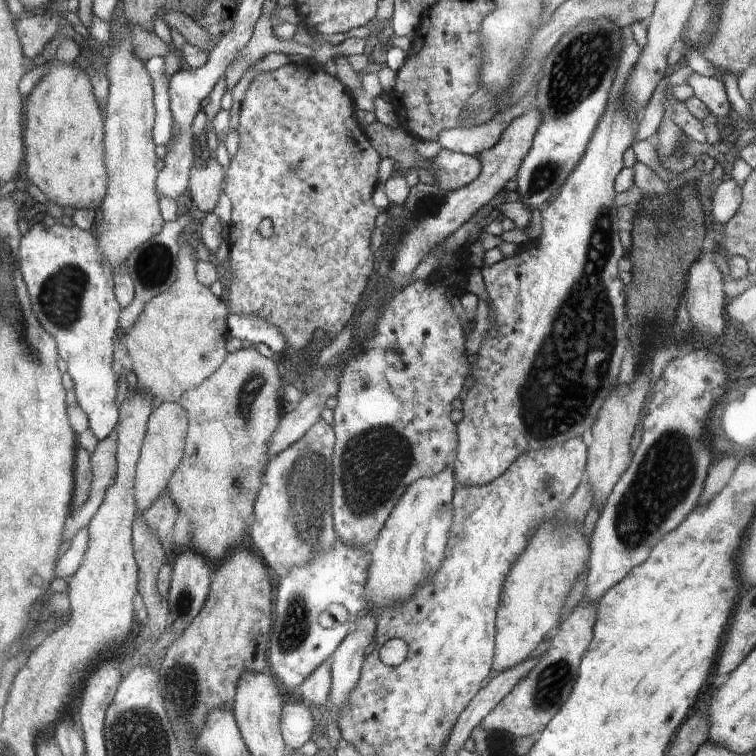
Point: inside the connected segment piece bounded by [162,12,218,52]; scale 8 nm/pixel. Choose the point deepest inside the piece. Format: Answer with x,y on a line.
194,34

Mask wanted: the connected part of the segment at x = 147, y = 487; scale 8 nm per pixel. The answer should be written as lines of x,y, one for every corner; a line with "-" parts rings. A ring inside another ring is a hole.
161,403
150,413
145,437
141,446
135,470
135,504
144,512
159,496
167,490
167,484
178,466
185,447
188,419
186,409
180,403

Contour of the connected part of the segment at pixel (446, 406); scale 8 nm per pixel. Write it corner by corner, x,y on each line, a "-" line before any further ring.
438,275
427,279
412,281
397,293
390,295
379,308
373,331
359,340
357,351
349,356
343,364
341,377
339,378
340,390
338,390
338,404
334,408
334,432
336,432
336,446
334,446
334,530
340,542
350,546
369,547
381,534
382,528
388,522
388,518
401,500
405,492
421,478
432,478
440,474
447,465
451,465
452,459
459,450
458,426
452,424
448,418
452,412
452,400
460,396
464,376
468,374
468,360
466,360
466,346
464,346
464,332
458,322
458,316
448,296
455,296
454,292
446,286
446,280
441,282

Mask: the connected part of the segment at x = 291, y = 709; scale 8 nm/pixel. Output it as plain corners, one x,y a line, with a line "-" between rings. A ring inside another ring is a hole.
293,695
285,704
281,720
281,732
284,733
286,746
294,751
310,740
316,725
309,707

